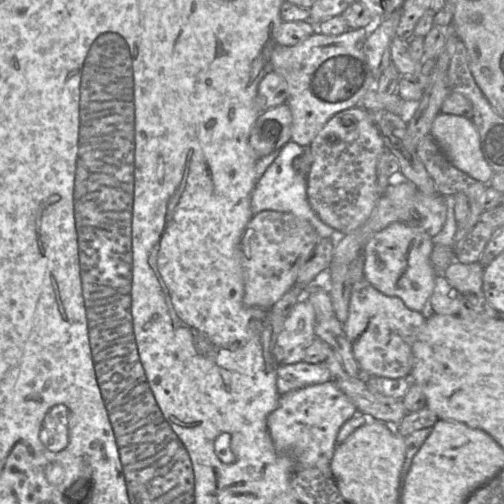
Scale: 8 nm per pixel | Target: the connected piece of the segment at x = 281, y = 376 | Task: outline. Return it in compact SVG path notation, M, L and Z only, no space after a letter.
M301 361L279 365L277 369L276 385L280 395L328 381L331 381L331 374L325 362L309 364Z

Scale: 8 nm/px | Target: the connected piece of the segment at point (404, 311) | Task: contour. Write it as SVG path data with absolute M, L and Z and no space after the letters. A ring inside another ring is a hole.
M362 278L352 286L348 317L342 325L361 370L379 377L403 378L410 376L412 345L425 320L421 312L409 309L398 297L384 295Z

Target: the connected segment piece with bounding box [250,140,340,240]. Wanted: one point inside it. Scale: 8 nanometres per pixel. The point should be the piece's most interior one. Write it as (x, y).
(280, 188)

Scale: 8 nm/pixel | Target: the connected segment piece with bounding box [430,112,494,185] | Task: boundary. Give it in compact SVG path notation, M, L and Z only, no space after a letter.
M440 112L430 134L453 166L489 184L494 172L483 156L479 133L471 119Z

